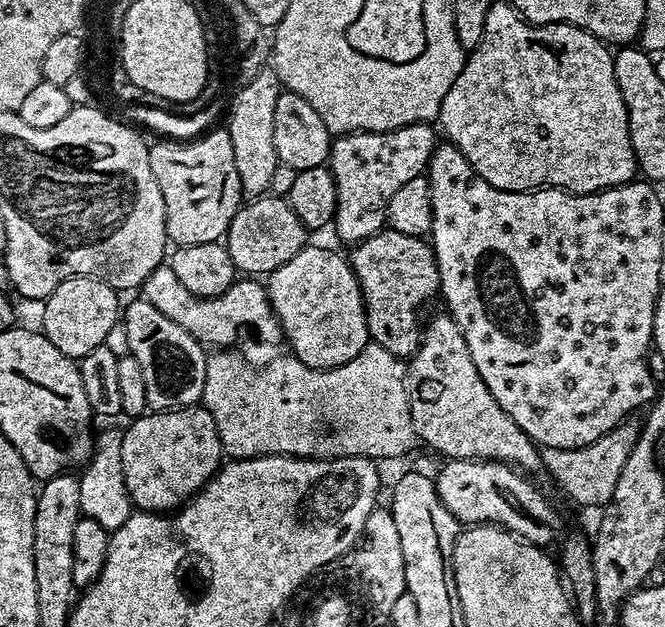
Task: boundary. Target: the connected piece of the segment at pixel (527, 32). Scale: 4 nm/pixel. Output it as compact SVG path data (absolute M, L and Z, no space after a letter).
M493 2L486 14L486 30L482 30L482 42L474 51L467 53L466 56L466 59L471 62L472 68L467 68L465 65L462 66L462 74L458 74L458 78L454 78L456 92L449 90L444 99L442 121L444 120L444 132L448 135L445 137L450 138L451 143L459 147L460 153L467 158L470 166L476 168L477 174L484 176L486 182L490 182L490 186L494 186L498 190L530 192L547 186L550 188L563 188L566 192L602 192L605 188L616 188L620 184L630 184L633 180L637 179L638 169L636 167L636 159L634 158L634 146L630 142L630 126L628 125L628 115L626 114L626 102L622 98L622 90L618 90L618 82L614 78L614 62L612 61L612 57L613 53L605 41L599 40L594 34L590 34L578 26L574 26L573 24L531 24L530 21L524 19L516 9L510 7L506 2Z

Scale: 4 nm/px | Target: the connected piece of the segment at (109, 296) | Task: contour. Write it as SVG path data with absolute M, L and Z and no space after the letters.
M71 276L63 280L43 301L44 335L54 342L54 346L58 346L58 350L62 350L62 354L73 358L90 354L90 350L103 344L106 334L110 334L110 328L118 323L122 300L120 304L116 296L119 296L117 289L93 276Z

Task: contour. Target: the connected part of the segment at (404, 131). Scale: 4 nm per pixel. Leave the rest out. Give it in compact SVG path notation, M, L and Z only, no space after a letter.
M431 123L411 124L389 132L350 132L331 141L327 163L336 178L338 199L334 229L348 246L370 238L388 223L390 198L414 178L424 176L438 139Z

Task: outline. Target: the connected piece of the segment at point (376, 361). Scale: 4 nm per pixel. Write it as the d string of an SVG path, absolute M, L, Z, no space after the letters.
M371 342L357 356L350 358L350 362L337 368L311 368L291 354L276 356L269 364L255 368L254 365L247 364L236 353L236 350L213 351L209 355L206 366L206 386L204 387L202 406L210 414L210 418L214 418L214 426L218 430L221 449L233 460L249 460L255 456L302 456L310 460L335 460L338 456L377 458L376 456L384 456L387 452L412 452L418 448L418 437L414 430L412 411L408 401L405 361L401 357L390 354L390 350Z

